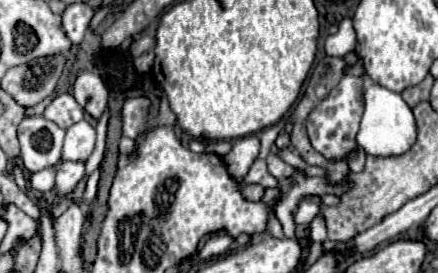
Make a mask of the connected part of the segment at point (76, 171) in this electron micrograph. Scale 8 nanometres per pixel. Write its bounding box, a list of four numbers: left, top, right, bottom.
[56,162,84,194]

